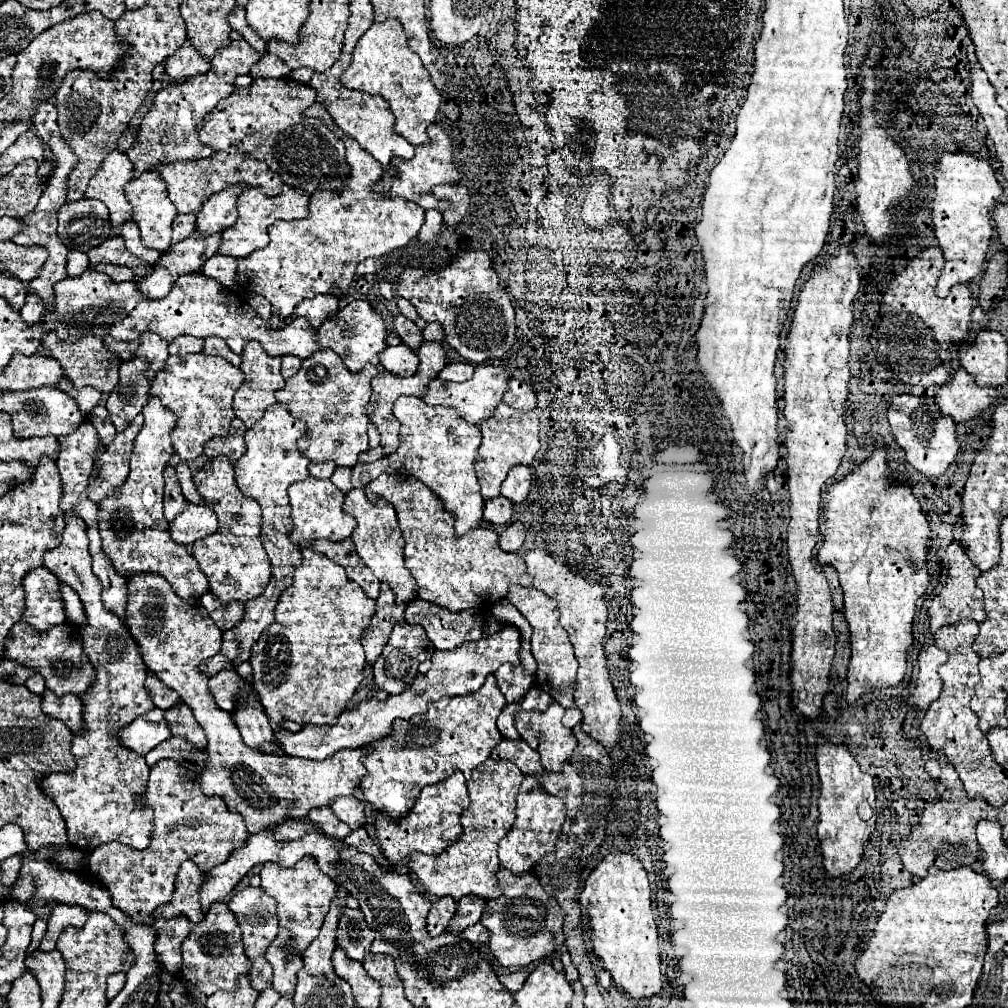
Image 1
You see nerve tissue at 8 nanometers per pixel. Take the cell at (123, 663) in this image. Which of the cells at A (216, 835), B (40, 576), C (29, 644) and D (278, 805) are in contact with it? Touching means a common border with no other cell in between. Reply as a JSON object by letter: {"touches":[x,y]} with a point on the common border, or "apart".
{"A":{"touches":[152,831]},"B":{"touches":[52,573]},"C":{"touches":[89,661]},"D":{"touches":[137,647]}}

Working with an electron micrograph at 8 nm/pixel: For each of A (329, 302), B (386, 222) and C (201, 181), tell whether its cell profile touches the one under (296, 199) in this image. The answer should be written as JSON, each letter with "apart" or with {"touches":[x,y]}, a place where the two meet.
{"A":"apart","B":{"touches":[273,224]},"C":{"touches":[263,191]}}

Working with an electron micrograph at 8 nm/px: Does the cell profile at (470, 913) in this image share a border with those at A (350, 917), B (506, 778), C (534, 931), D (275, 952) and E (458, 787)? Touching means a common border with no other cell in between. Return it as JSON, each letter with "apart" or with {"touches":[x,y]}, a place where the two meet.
{"A":"apart","B":{"touches":[473,895]},"C":{"touches":[483,910]},"D":"apart","E":"apart"}

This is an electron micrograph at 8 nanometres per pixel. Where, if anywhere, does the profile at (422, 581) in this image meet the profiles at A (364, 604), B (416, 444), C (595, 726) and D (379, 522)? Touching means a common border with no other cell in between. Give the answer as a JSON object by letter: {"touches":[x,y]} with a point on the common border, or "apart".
{"A":"apart","B":{"touches":[433,493]},"C":{"touches":[527,571]},"D":{"touches":[401,535]}}

